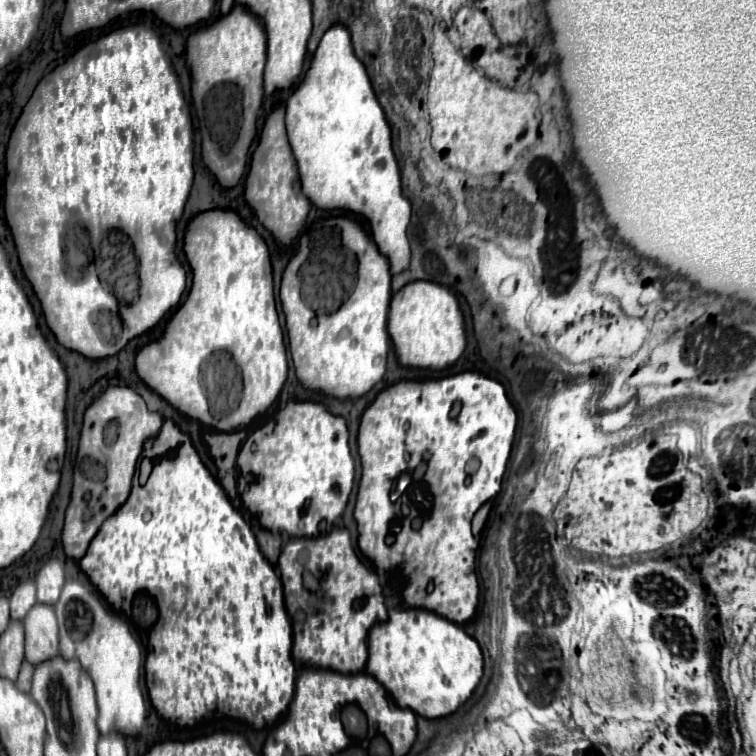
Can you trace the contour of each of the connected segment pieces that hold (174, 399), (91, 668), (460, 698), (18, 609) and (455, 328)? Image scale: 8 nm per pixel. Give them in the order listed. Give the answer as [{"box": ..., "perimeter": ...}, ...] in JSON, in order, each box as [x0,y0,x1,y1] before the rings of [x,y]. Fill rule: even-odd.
[{"box":[136,208,288,432],"perimeter":[[[214,208],[192,216],[188,222],[184,254],[192,268],[192,288],[184,304],[166,322],[162,336],[136,348],[136,372],[180,412],[222,432],[232,432],[268,410],[286,382],[288,356],[274,302],[270,252],[264,238],[234,210]],[[218,350],[232,352],[244,382],[238,408],[224,420],[212,418],[200,384],[202,362]]]},{"box":[54,580,146,734],"perimeter":[[[68,580],[64,584],[54,610],[60,622],[60,654],[64,654],[64,658],[80,658],[80,664],[84,670],[88,670],[94,682],[98,730],[102,734],[108,734],[108,730],[136,734],[146,720],[146,708],[140,690],[142,650],[130,634],[128,624],[116,614],[110,614],[100,596],[88,590],[80,580]]]},{"box":[366,586,482,718],"perimeter":[[[392,586],[386,594],[388,620],[378,622],[368,634],[368,664],[366,672],[372,674],[378,682],[390,690],[392,698],[400,708],[410,708],[412,712],[424,718],[442,718],[452,714],[460,704],[464,704],[476,690],[482,678],[482,650],[478,642],[464,632],[462,626],[440,618],[428,610],[404,608],[400,602],[400,588]]]},{"box":[10,580,36,620],"perimeter":[[[26,580],[16,586],[10,596],[10,618],[22,620],[24,614],[36,604],[36,586],[32,580]]]},{"box":[388,280,466,370],"perimeter":[[[414,280],[400,288],[390,302],[388,334],[404,366],[442,370],[452,366],[466,348],[464,320],[456,296],[442,284],[430,280]]]}]

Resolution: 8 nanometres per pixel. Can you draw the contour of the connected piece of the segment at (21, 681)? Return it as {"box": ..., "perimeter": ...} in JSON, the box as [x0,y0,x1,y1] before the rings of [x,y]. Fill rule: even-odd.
{"box":[16,660,32,692],"perimeter":[[[24,660],[20,666],[20,672],[18,672],[18,678],[16,678],[16,688],[28,692],[30,682],[32,682],[32,664],[28,660]]]}

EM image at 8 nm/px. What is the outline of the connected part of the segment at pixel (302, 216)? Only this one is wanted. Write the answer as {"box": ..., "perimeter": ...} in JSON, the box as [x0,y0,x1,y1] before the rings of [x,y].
{"box":[244,104,310,246],"perimeter":[[[276,104],[262,126],[260,142],[252,154],[250,172],[246,176],[244,194],[248,204],[254,208],[258,220],[276,236],[276,240],[288,246],[296,238],[300,226],[306,220],[306,214],[310,210],[310,200],[302,194],[296,160],[292,156],[292,150],[286,138],[284,104]]]}

